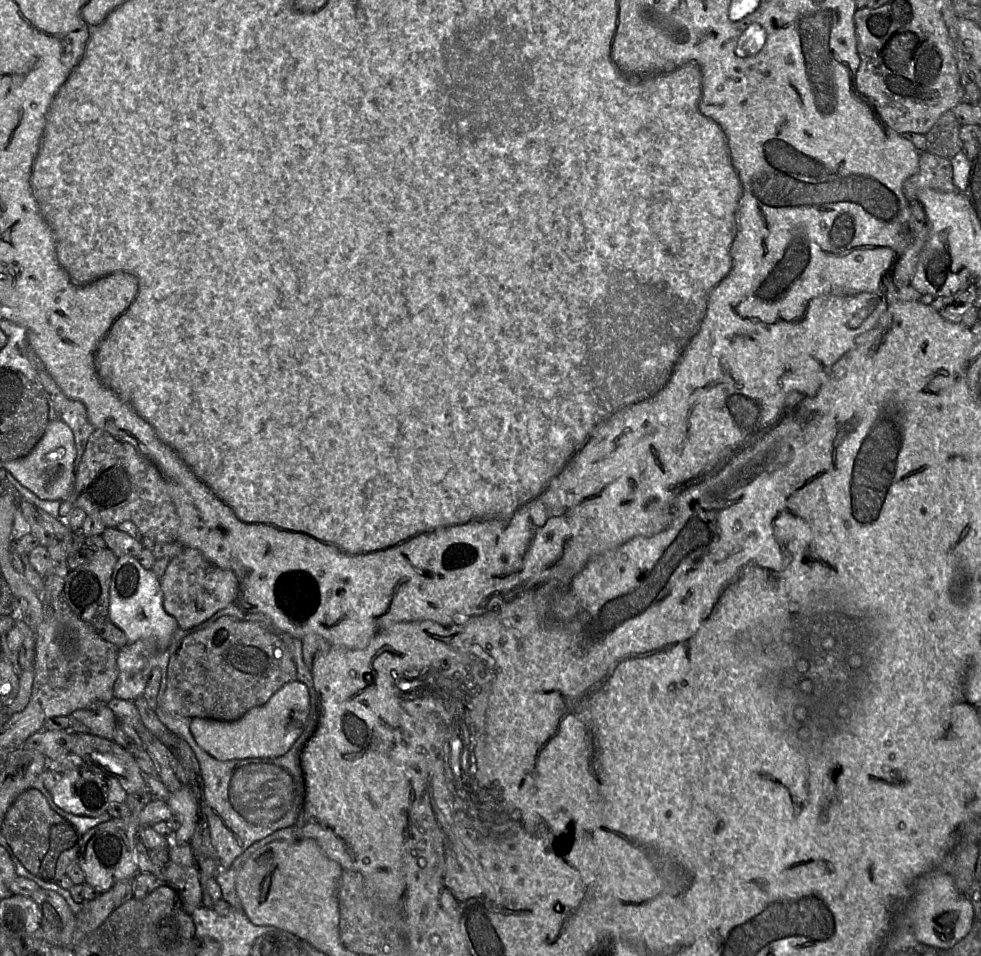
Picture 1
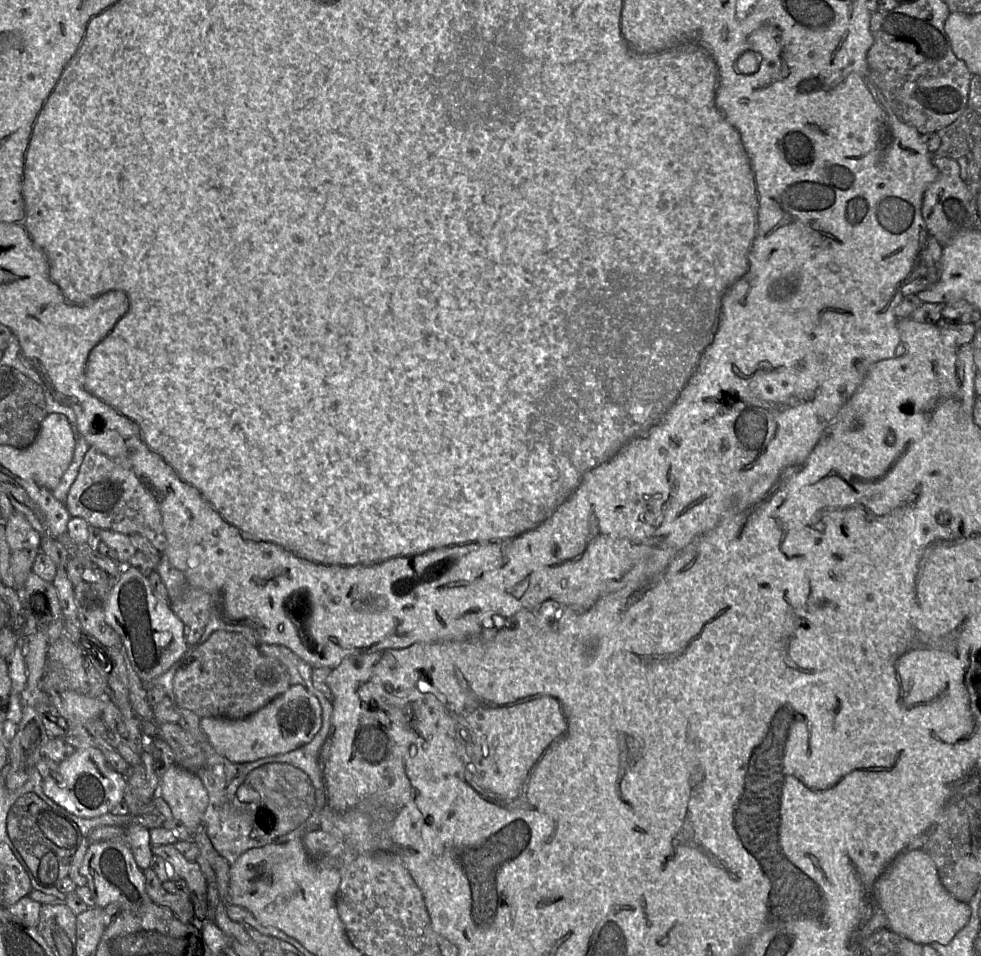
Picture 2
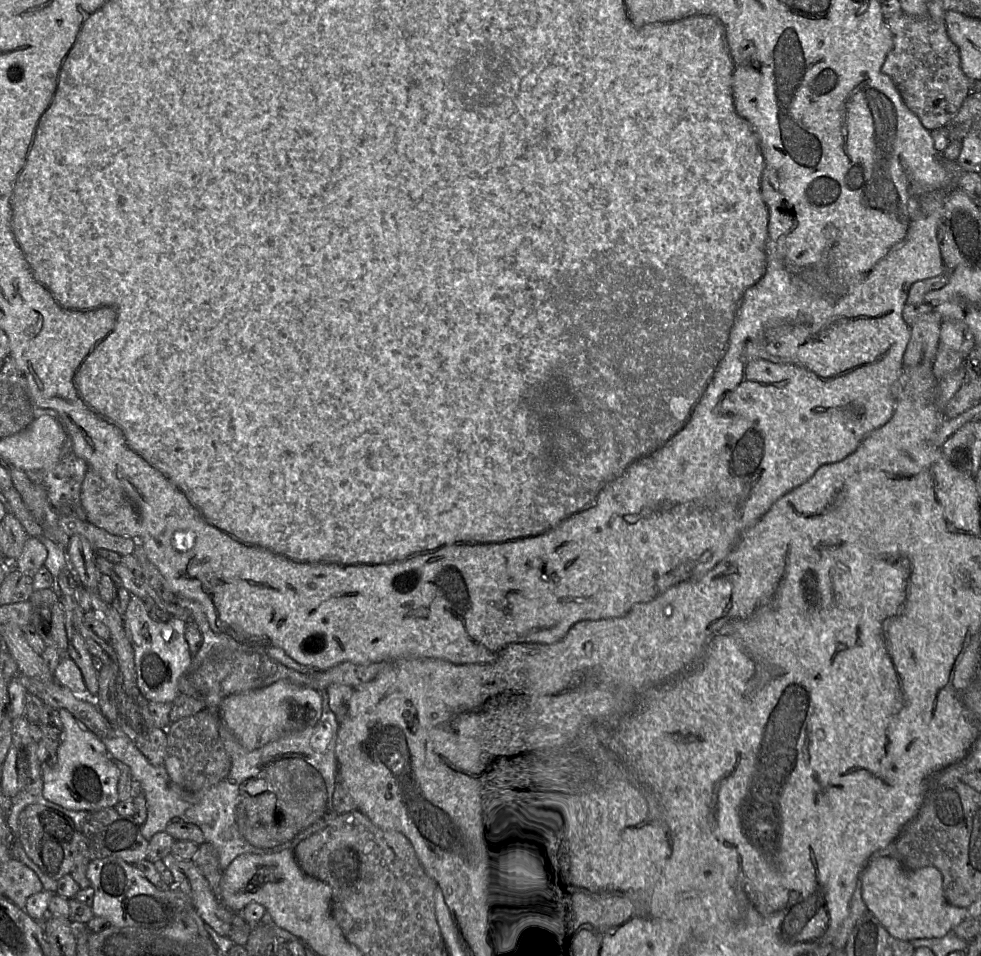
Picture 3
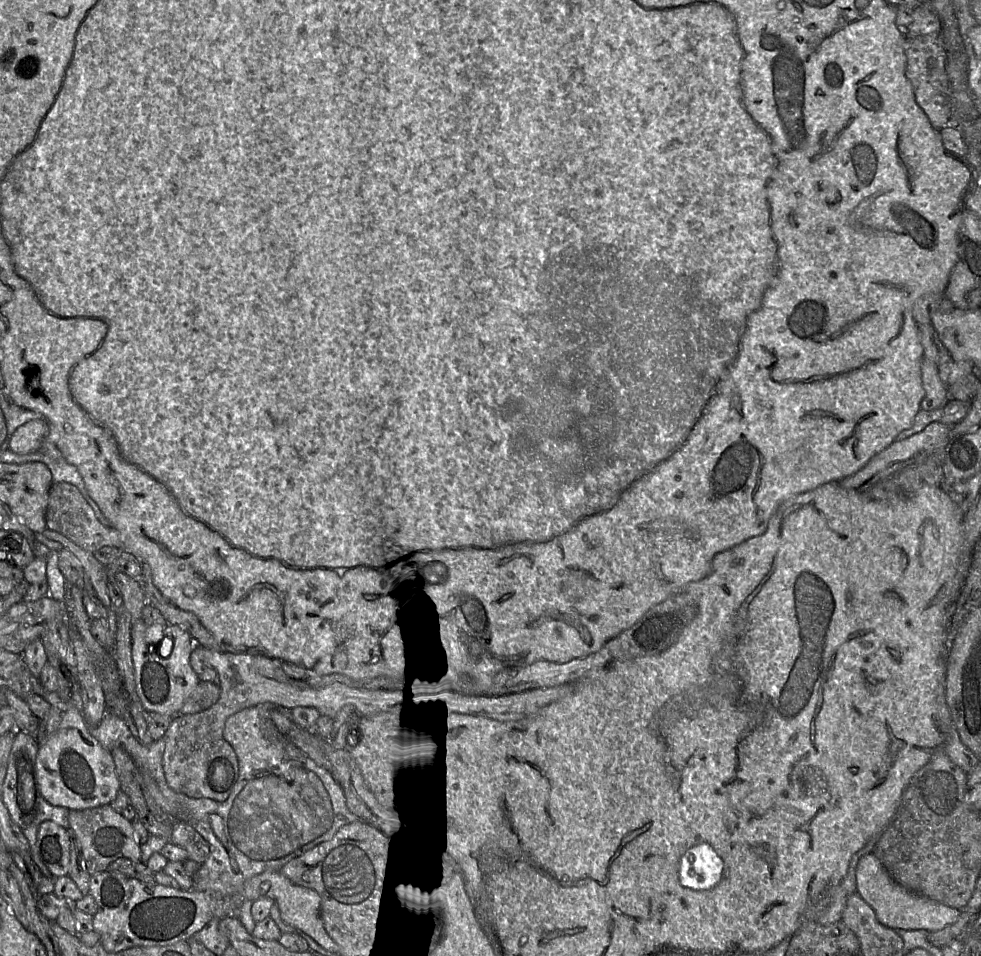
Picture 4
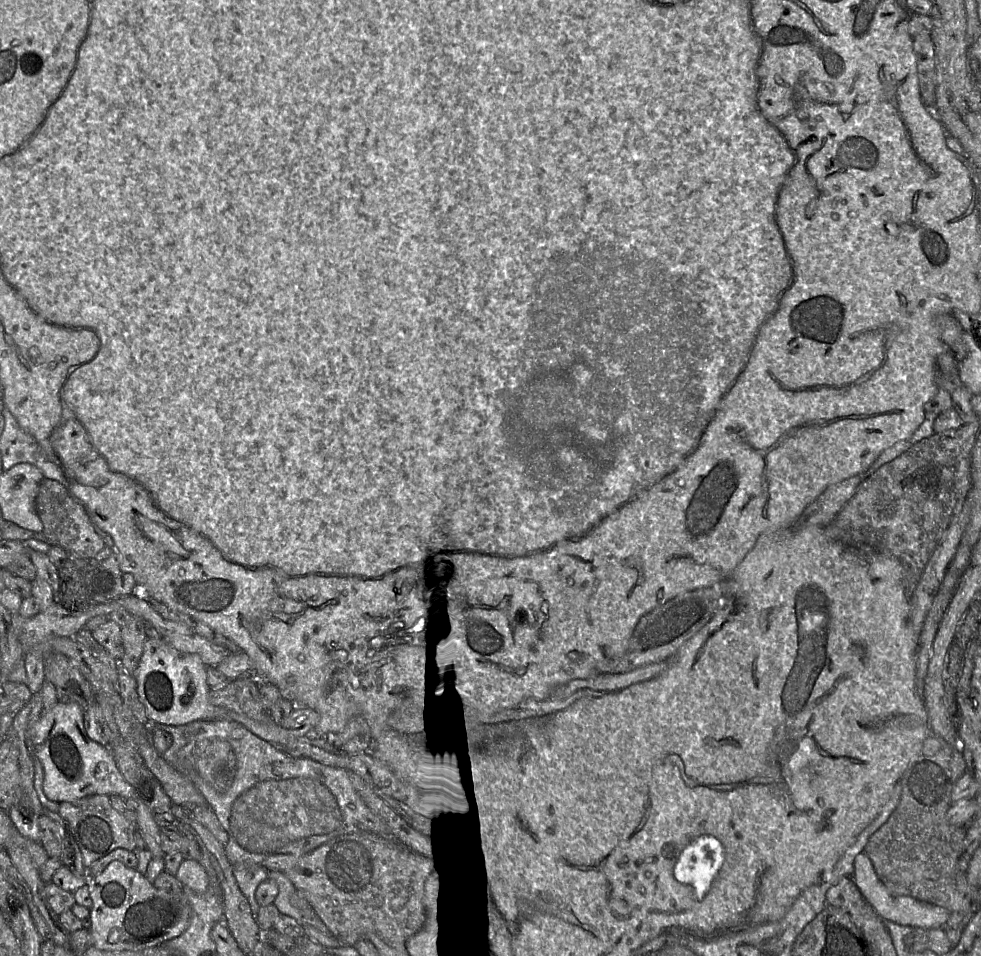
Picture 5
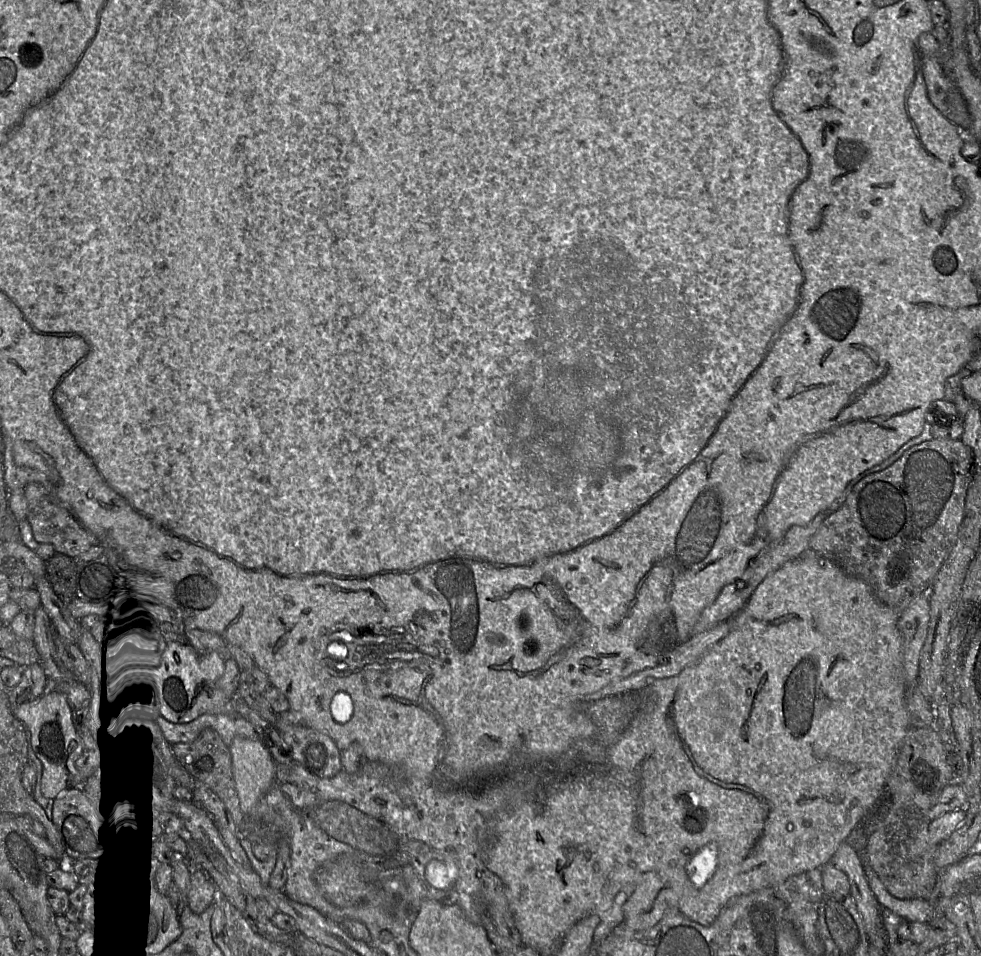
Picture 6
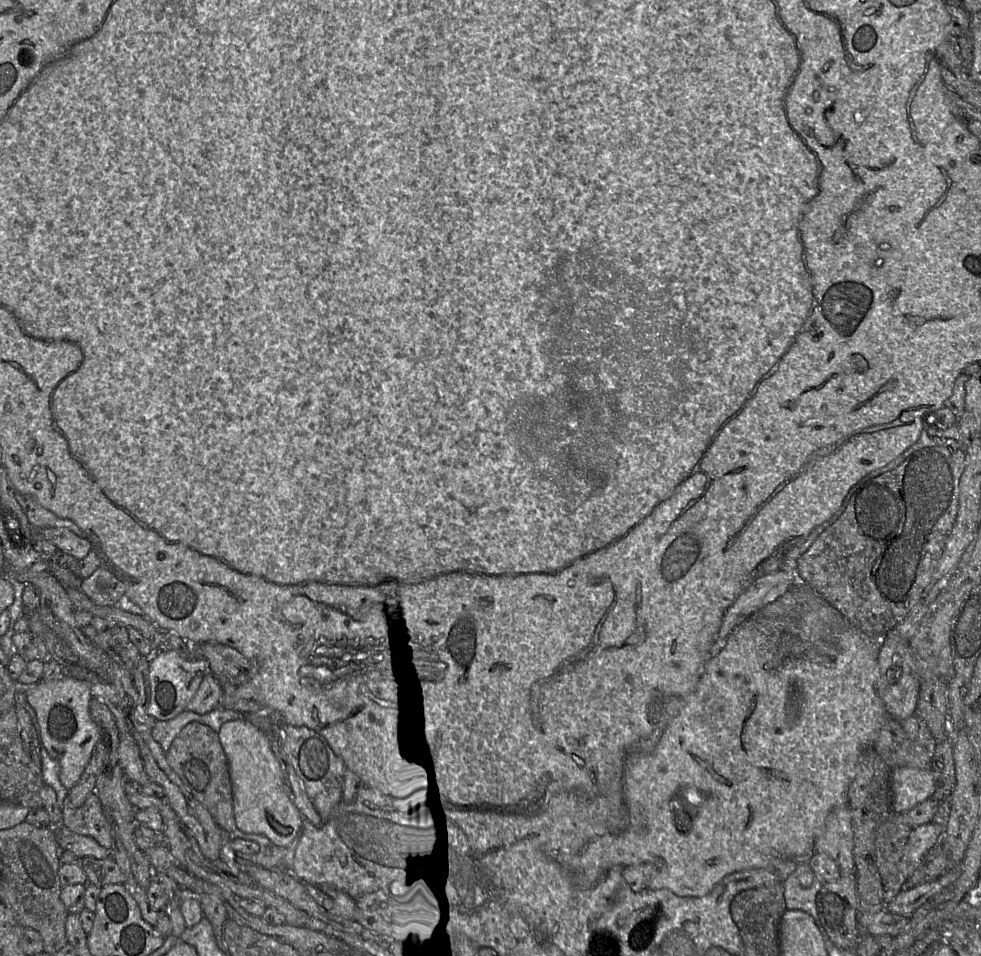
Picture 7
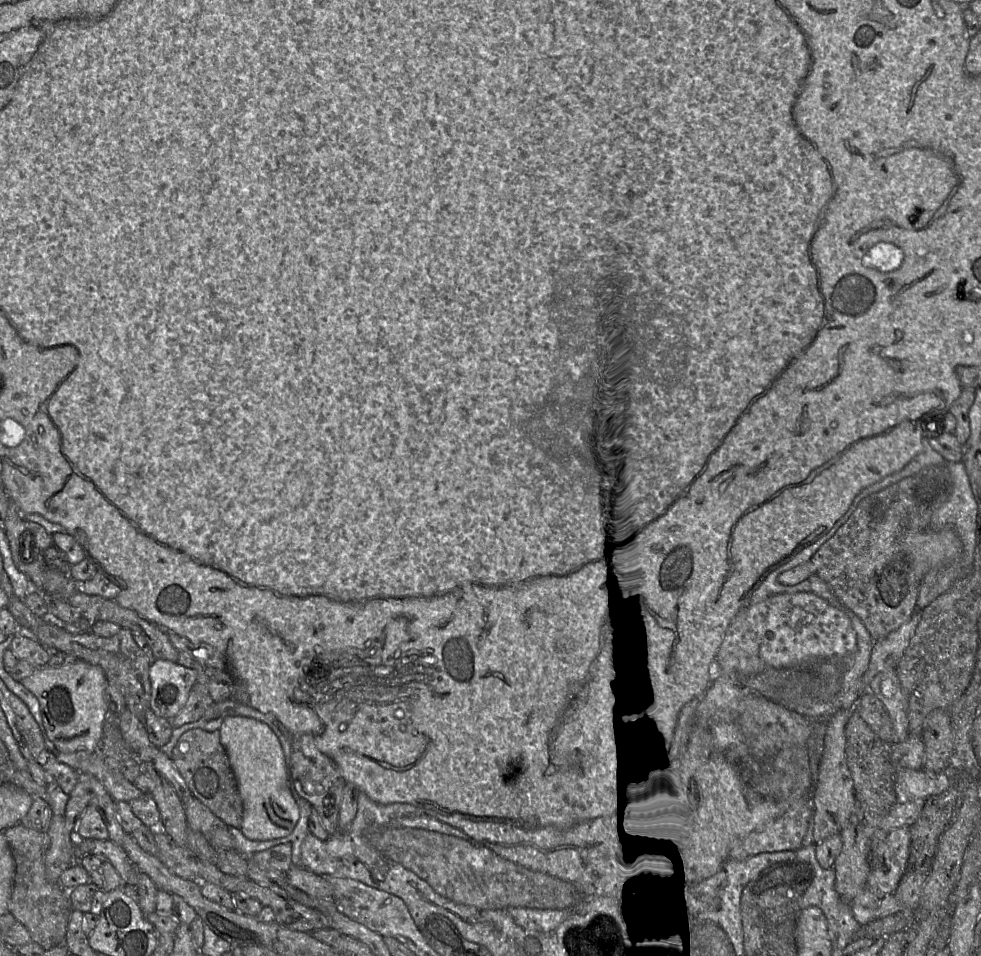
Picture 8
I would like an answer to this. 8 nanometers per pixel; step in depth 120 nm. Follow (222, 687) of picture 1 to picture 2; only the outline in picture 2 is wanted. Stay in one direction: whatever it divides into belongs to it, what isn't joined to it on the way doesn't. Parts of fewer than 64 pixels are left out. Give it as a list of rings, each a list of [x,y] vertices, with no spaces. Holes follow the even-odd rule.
[[[228,626],[226,630],[214,631],[205,642],[190,646],[178,661],[173,679],[174,702],[179,709],[190,710],[199,717],[237,720],[253,714],[291,685],[289,673],[283,664],[283,655],[291,659],[293,652],[281,646],[264,643],[246,626]]]

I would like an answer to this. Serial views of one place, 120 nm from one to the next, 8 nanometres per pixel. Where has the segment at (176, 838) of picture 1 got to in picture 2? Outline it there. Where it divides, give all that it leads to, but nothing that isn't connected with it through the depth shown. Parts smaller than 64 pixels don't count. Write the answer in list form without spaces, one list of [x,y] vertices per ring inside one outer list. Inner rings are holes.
[[[172,765],[160,782],[160,795],[171,809],[172,817],[194,834],[203,822],[208,795],[197,774]]]

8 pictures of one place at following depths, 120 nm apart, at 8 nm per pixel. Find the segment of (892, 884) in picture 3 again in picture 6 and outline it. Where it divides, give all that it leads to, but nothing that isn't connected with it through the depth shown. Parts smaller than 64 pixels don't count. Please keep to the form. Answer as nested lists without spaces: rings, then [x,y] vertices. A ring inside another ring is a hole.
[[[862,854],[861,859],[869,886],[883,909],[888,909],[909,921],[930,923],[935,918],[936,910],[931,901],[922,898],[894,897],[868,862],[866,854]]]

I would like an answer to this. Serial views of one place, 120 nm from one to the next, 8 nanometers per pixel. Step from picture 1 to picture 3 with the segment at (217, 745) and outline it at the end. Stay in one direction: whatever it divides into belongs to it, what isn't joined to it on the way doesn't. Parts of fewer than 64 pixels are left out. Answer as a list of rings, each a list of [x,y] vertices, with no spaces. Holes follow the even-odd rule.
[[[287,679],[229,696],[217,711],[241,745],[255,750],[290,733],[314,727],[323,712],[322,701],[320,691]]]

